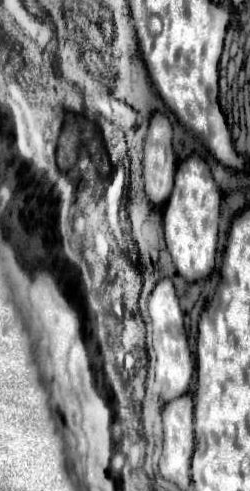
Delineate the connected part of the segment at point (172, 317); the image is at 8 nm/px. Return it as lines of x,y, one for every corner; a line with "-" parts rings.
161,279
149,297
149,315
153,323
153,349
157,355
155,379
161,387
161,397
165,401
173,401
187,393
191,377
193,377
193,357
187,345
187,331
183,323
183,313
179,307
179,299
171,279

